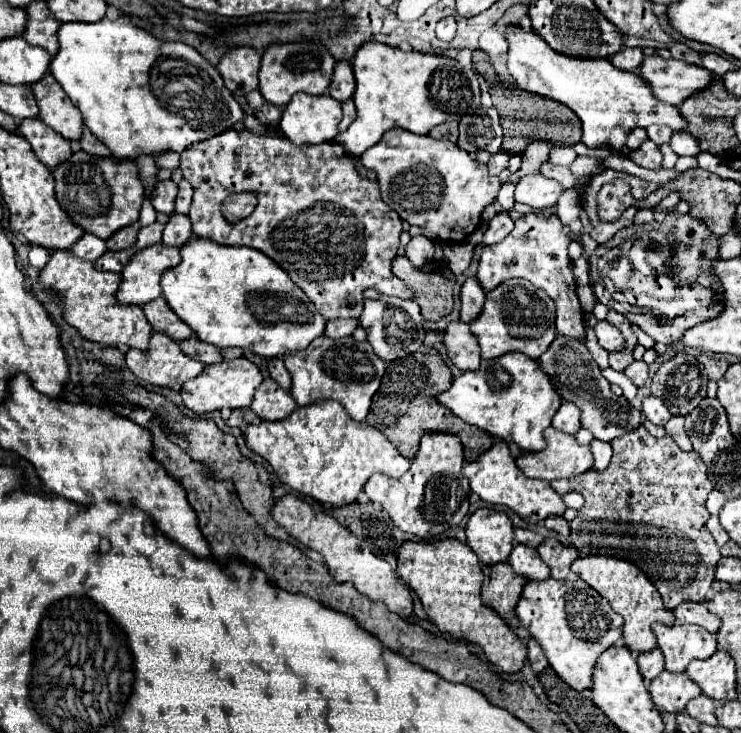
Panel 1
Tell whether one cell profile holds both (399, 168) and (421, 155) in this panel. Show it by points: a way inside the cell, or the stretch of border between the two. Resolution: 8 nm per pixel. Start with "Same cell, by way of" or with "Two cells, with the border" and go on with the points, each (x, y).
Same cell, by way of (416, 157)

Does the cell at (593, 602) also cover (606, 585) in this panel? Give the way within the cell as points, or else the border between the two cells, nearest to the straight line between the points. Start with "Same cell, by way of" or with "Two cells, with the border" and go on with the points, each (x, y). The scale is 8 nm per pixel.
Two cells, with the border (580, 578), (587, 585), (596, 589), (599, 595), (602, 595), (609, 601), (613, 611), (616, 611), (624, 619), (622, 637)

